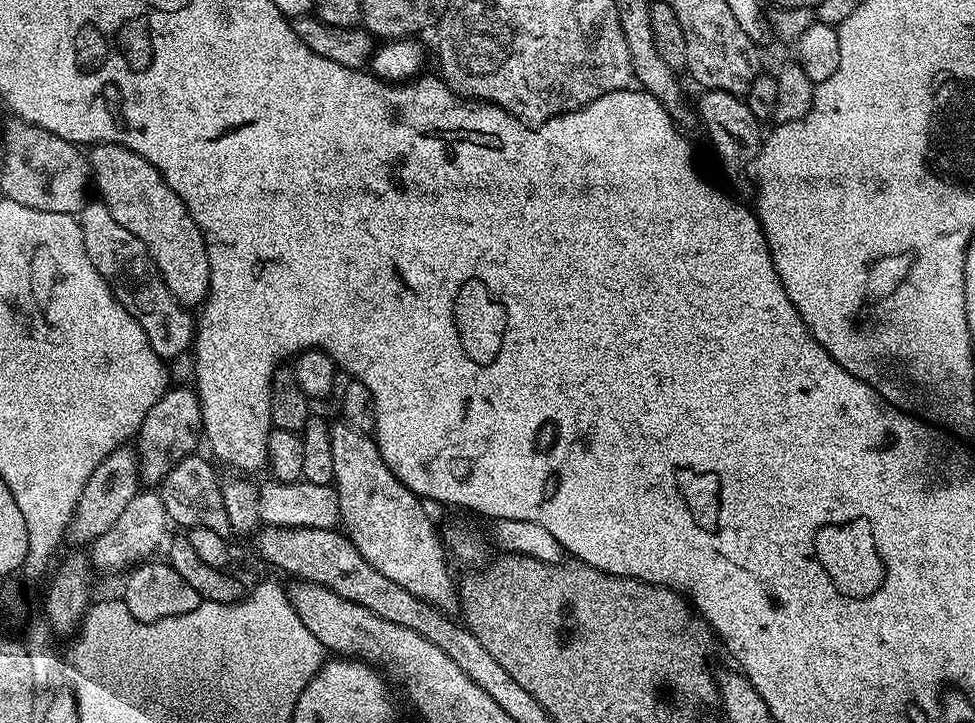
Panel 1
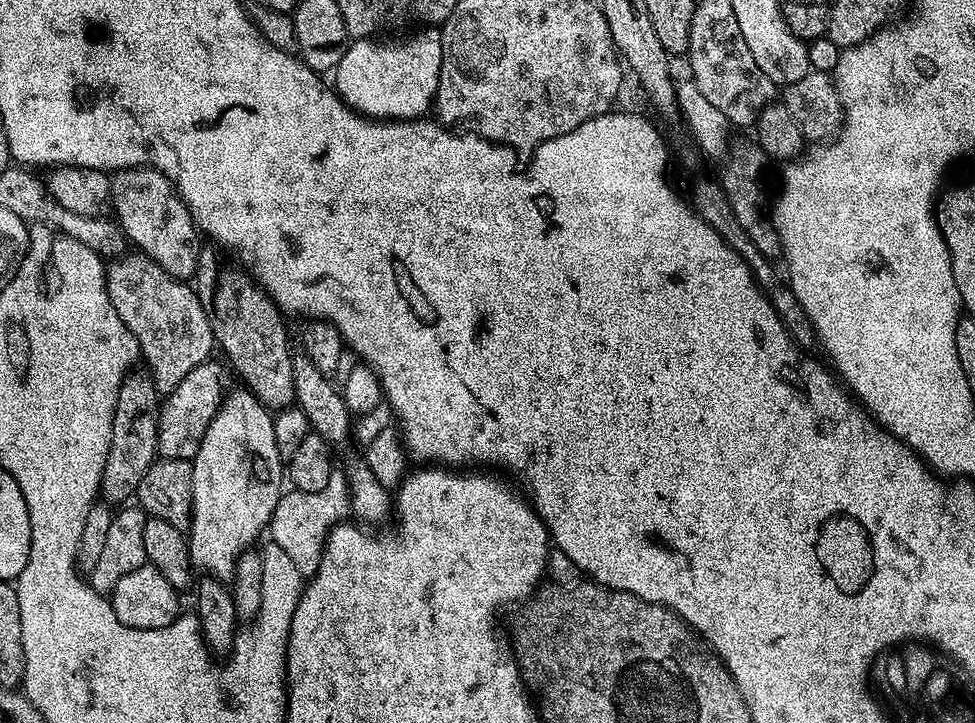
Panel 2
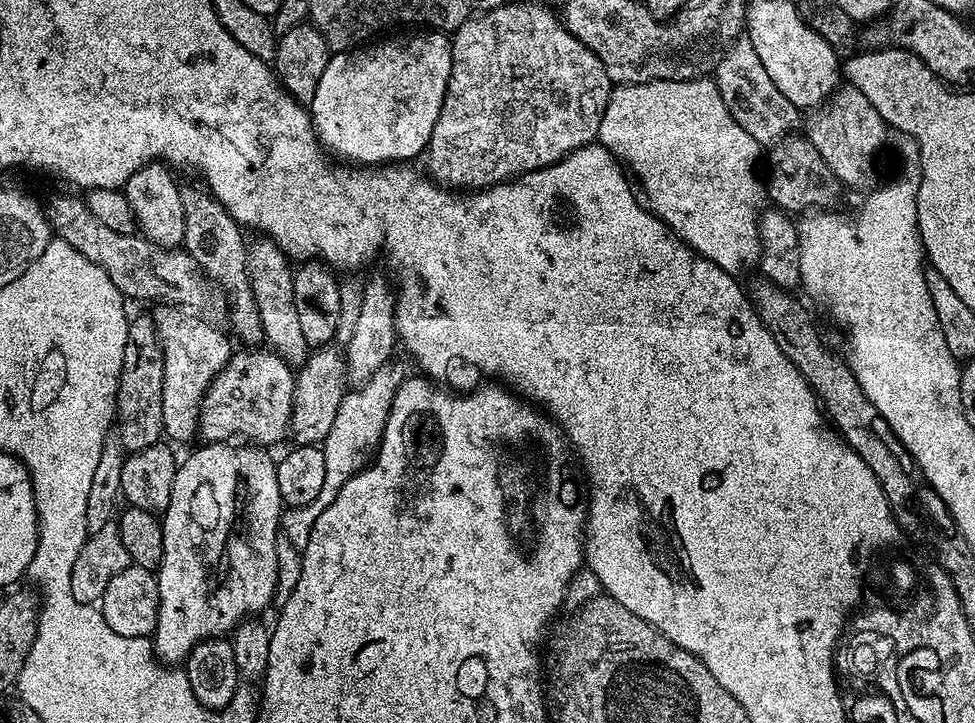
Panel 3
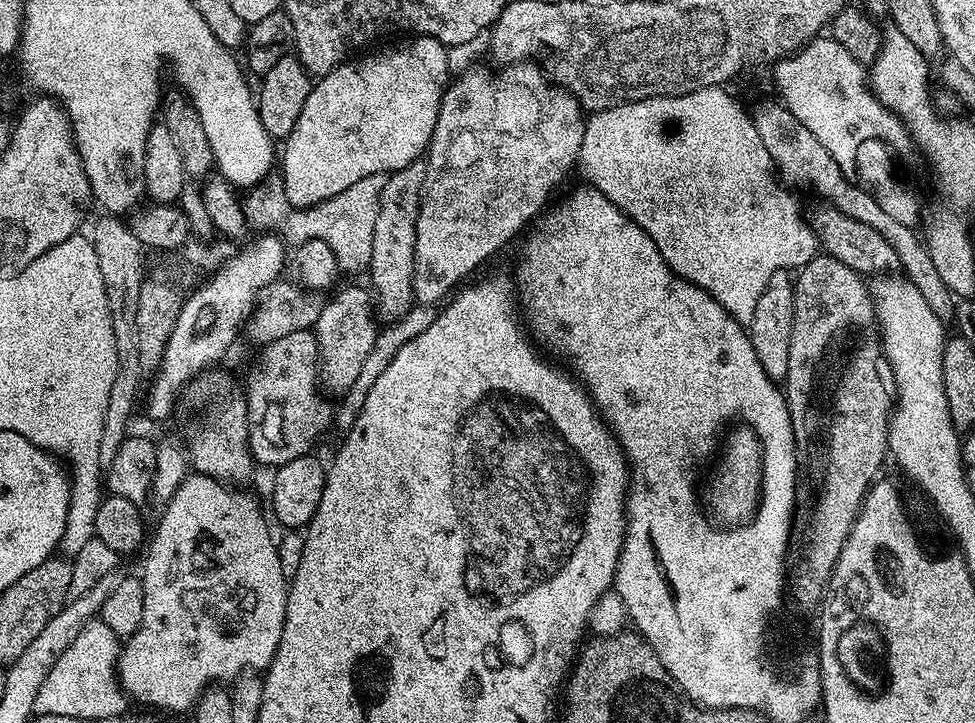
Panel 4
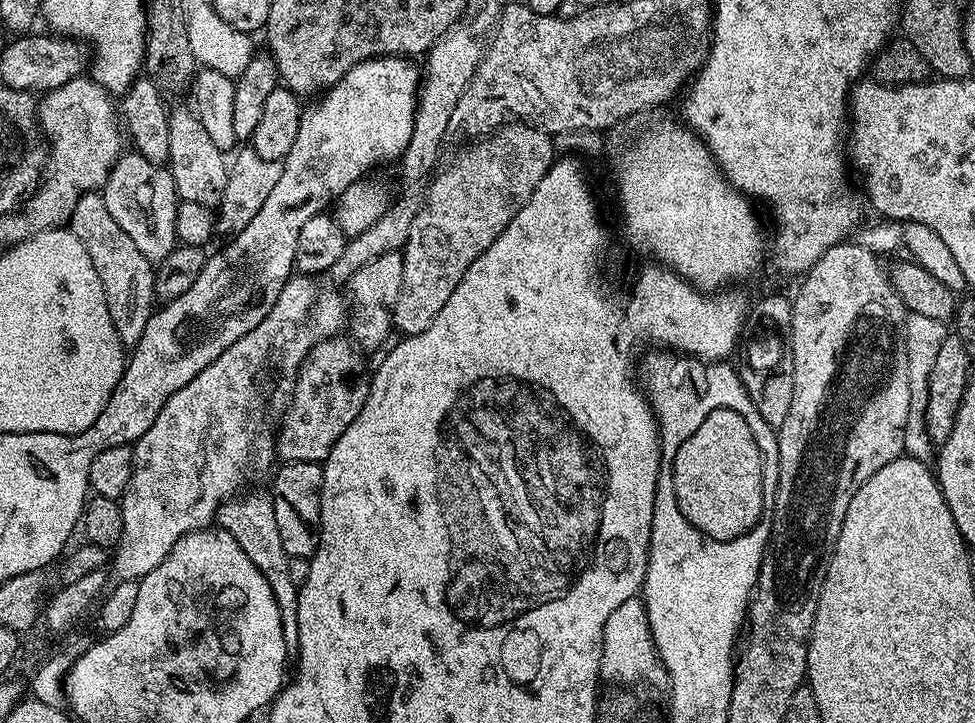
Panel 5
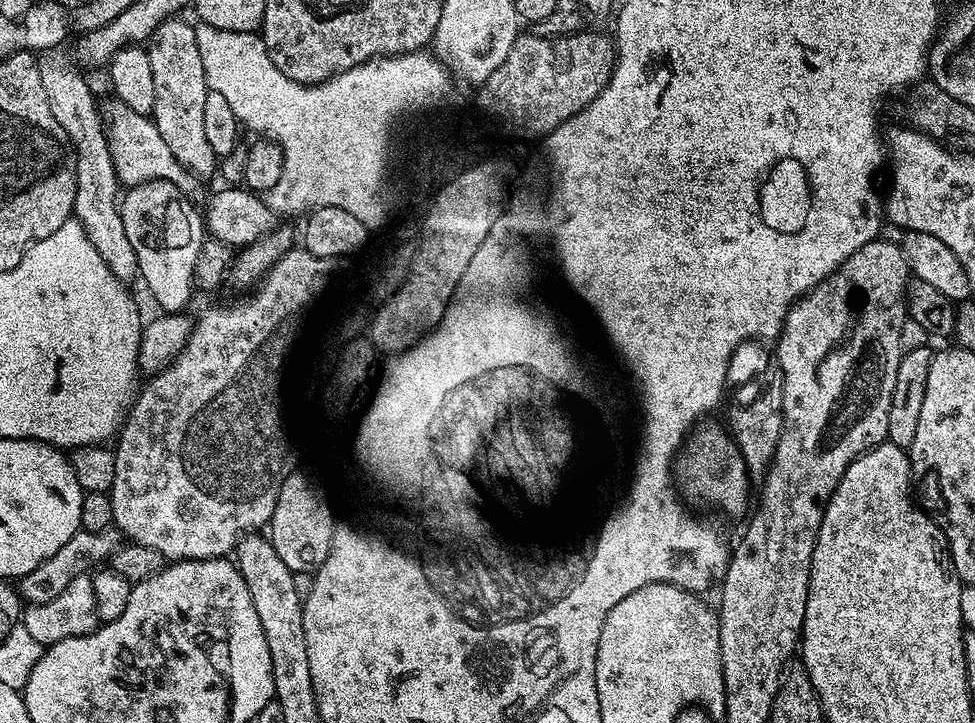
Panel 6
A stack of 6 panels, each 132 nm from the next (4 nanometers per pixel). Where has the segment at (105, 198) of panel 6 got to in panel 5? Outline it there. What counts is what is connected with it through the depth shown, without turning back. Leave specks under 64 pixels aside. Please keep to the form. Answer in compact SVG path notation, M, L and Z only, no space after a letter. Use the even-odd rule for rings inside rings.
M99 191L86 193L76 203L70 227L78 242L86 246L86 254L90 254L94 270L98 270L98 278L106 294L106 306L110 306L110 318L114 322L114 330L118 330L118 338L125 349L135 349L158 300L153 261L148 260L146 254L142 254L138 246L134 246L134 238L130 238L130 234L126 234L126 230L122 230L122 226L114 222L108 209L108 201Z

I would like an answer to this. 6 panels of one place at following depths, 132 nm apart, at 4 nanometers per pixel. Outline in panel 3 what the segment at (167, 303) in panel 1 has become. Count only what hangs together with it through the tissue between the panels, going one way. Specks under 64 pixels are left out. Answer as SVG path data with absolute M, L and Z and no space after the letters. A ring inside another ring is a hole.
M160 304L153 308L156 309L151 309L150 315L162 346L162 358L166 362L166 370L162 374L164 436L169 441L195 441L200 427L200 407L204 401L204 392L228 364L234 344L227 335L224 337L220 333L221 329L217 325L208 323L187 308L178 308L175 304Z

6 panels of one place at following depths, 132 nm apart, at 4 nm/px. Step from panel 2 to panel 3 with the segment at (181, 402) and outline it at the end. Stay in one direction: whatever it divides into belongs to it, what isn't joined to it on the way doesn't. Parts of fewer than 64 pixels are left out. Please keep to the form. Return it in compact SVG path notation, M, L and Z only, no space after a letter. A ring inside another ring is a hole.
M233 351L228 364L204 392L204 401L200 407L199 439L209 444L218 444L239 438L260 446L273 446L283 436L285 439L289 435L295 385L296 372L293 365L287 364L276 352Z

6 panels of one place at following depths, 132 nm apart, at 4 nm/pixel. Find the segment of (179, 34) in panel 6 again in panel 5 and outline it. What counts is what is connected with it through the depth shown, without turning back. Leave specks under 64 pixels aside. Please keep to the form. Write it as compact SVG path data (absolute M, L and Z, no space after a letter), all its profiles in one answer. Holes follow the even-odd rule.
M173 107L169 111L170 154L166 167L172 173L180 200L202 202L202 206L215 209L226 193L230 164L228 160L224 161L225 153L222 149L214 146L214 138L206 134L203 119L189 108Z

